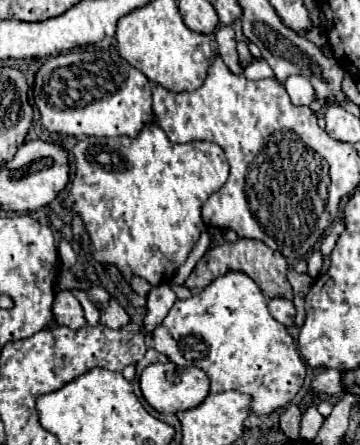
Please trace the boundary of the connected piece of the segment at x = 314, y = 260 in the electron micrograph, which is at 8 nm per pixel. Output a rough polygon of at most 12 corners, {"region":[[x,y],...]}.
{"region":[[315,250],[307,259],[307,274],[312,278],[320,275],[323,256]]}

